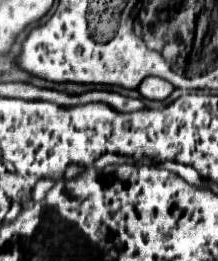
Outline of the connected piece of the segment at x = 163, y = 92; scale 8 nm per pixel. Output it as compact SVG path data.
M150 76L148 80L144 80L144 82L140 84L138 92L140 92L144 98L148 98L148 100L158 100L158 102L162 102L162 100L166 100L166 98L174 92L174 86L172 86L170 82L166 82L166 80L160 80L160 78L156 78L156 76Z

